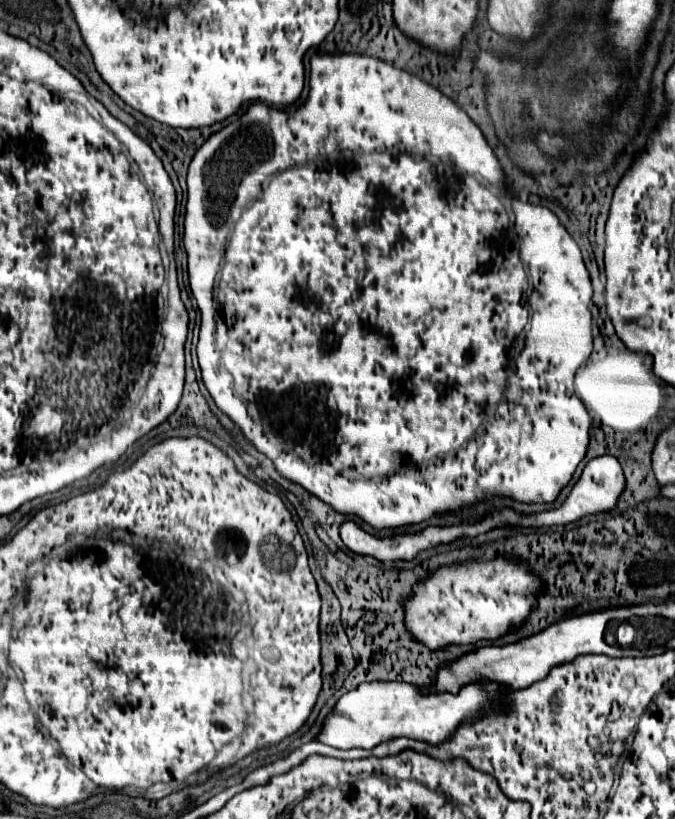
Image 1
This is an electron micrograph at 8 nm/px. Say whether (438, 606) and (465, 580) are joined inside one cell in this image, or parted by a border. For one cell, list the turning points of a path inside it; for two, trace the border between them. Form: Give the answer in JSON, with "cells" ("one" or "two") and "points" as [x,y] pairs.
{"cells":"one","points":[[448,592],[448,577]]}

